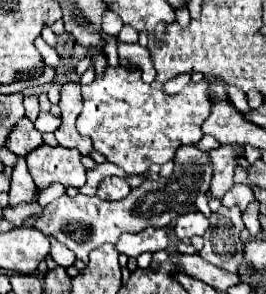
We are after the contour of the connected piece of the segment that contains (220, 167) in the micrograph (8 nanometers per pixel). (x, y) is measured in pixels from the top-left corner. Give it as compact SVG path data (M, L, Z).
M239 144L233 146L221 146L217 150L211 150L211 164L213 164L213 182L211 182L211 194L217 198L223 198L223 194L235 184L233 172L237 168L235 160L239 156L245 156L243 148Z

